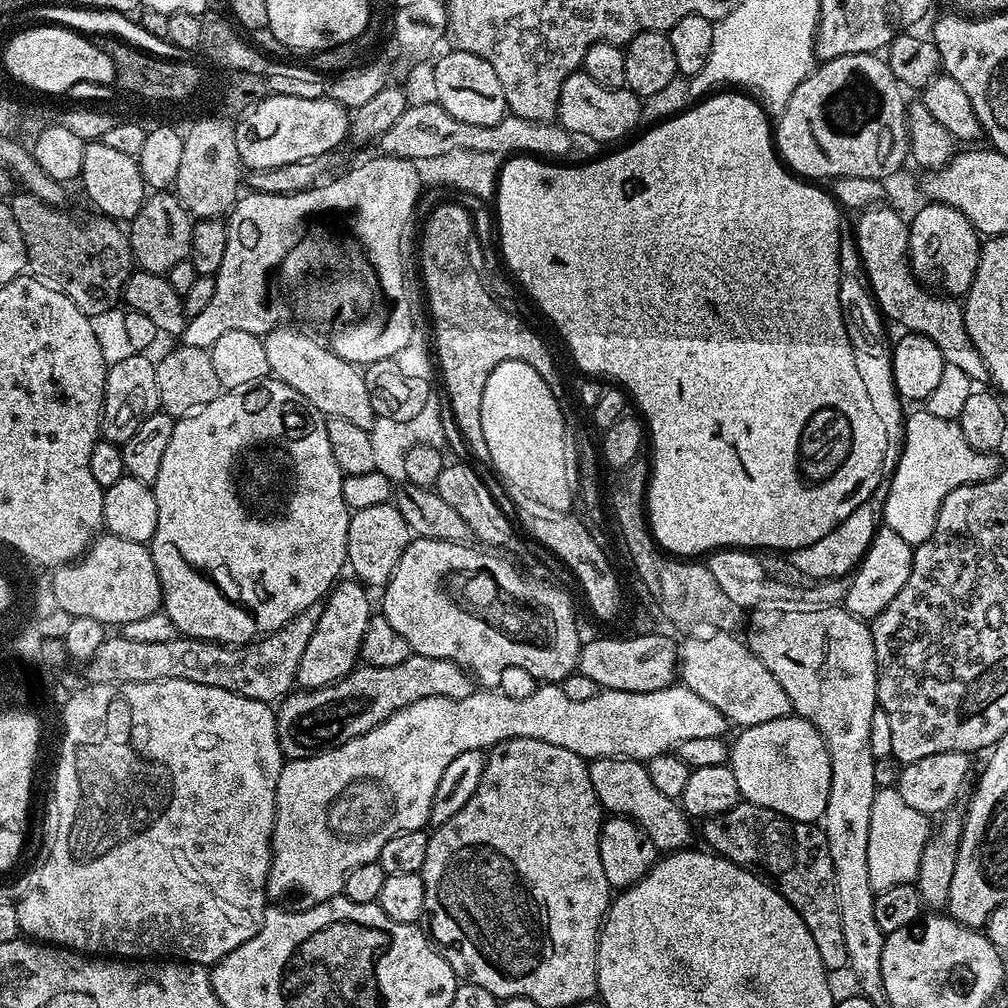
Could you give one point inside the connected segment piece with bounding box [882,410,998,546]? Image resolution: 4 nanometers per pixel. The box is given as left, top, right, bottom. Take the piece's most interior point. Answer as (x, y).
(936, 458)

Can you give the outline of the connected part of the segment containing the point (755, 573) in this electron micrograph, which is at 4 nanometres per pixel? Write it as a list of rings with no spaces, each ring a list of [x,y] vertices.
[[[716,550],[707,557],[706,563],[710,574],[714,576],[714,582],[722,586],[722,594],[730,598],[738,607],[745,610],[755,610],[765,606],[787,606],[797,610],[809,608],[823,608],[832,606],[843,597],[846,587],[843,579],[826,580],[817,583],[812,588],[795,588],[792,584],[783,584],[772,576],[764,573],[760,564],[752,561],[753,553],[748,550]]]

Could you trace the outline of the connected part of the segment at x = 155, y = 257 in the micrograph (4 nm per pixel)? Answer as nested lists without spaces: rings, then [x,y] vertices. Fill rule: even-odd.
[[[156,190],[145,199],[138,214],[130,221],[130,256],[146,272],[167,274],[174,266],[185,263],[192,251],[193,221],[180,197],[168,190]]]

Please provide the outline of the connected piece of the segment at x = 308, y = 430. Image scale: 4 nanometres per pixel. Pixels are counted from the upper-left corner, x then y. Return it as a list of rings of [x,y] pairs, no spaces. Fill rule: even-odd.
[[[275,378],[261,380],[259,384],[249,387],[247,390],[228,390],[217,396],[214,402],[210,402],[204,408],[200,408],[197,412],[190,416],[181,416],[172,425],[172,433],[170,434],[170,442],[166,442],[166,450],[162,454],[162,466],[158,466],[158,474],[156,475],[156,483],[151,485],[150,491],[152,499],[156,501],[156,523],[150,533],[150,551],[152,553],[153,566],[156,568],[156,579],[159,587],[162,589],[162,612],[168,616],[175,631],[182,636],[188,636],[192,640],[211,640],[218,644],[249,644],[250,641],[261,636],[267,636],[268,633],[278,630],[282,626],[286,626],[286,622],[290,622],[290,618],[294,618],[298,614],[302,614],[302,610],[306,610],[306,606],[323,601],[327,597],[330,589],[337,583],[338,577],[341,575],[340,567],[343,569],[346,564],[348,554],[348,521],[341,518],[336,524],[336,519],[340,515],[343,517],[346,512],[344,502],[344,480],[340,467],[336,465],[335,460],[326,458],[326,444],[322,439],[322,432],[315,428],[306,417],[300,413],[302,409],[301,401],[298,399],[294,390],[290,390],[290,386],[286,386],[286,382]]]

